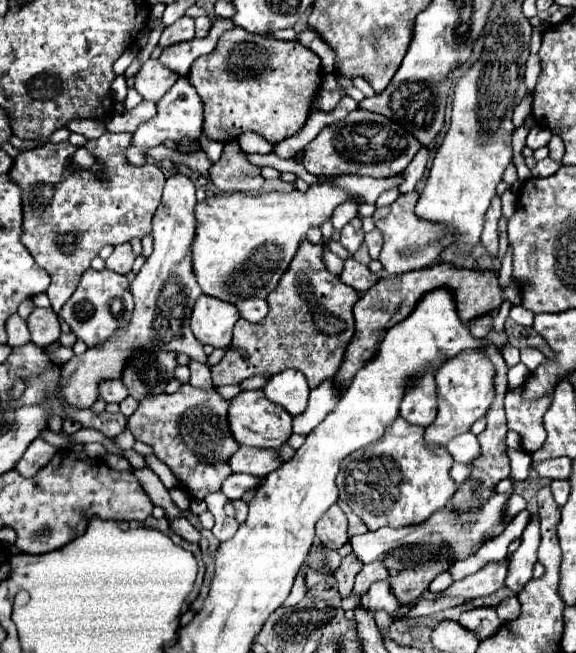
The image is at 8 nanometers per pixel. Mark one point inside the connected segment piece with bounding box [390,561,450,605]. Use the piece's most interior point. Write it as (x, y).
(407, 586)

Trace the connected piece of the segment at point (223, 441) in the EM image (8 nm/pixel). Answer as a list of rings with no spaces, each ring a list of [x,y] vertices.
[[[186,383],[172,395],[150,395],[140,401],[136,413],[130,417],[130,431],[136,441],[144,441],[154,447],[154,453],[164,461],[172,473],[182,481],[182,487],[190,491],[192,499],[202,499],[208,491],[220,491],[222,481],[230,475],[226,461],[238,443],[230,437],[226,425],[228,401],[222,399],[216,389],[204,391]]]

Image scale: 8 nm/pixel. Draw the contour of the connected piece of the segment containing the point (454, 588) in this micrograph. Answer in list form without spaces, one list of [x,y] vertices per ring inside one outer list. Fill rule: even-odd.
[[[506,561],[504,563],[490,563],[482,571],[468,575],[460,581],[454,581],[448,589],[440,591],[440,597],[462,597],[474,599],[476,595],[488,595],[498,591],[506,579]]]

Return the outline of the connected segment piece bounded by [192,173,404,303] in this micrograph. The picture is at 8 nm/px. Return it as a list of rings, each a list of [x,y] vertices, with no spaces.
[[[336,175],[322,183],[314,183],[308,191],[290,193],[262,193],[262,195],[214,195],[196,205],[196,237],[192,243],[192,265],[202,287],[202,293],[216,299],[236,303],[246,297],[266,299],[286,273],[302,241],[306,241],[308,229],[322,227],[330,221],[332,211],[346,203],[362,199],[374,203],[380,193],[400,187],[404,175],[396,177],[360,177],[360,175]]]

